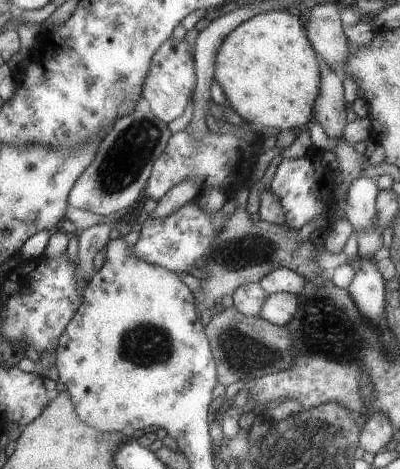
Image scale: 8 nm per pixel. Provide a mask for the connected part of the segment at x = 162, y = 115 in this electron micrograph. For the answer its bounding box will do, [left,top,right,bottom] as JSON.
[141,37,194,124]

